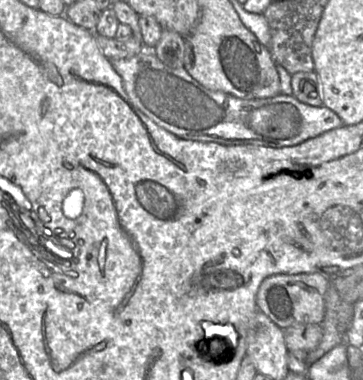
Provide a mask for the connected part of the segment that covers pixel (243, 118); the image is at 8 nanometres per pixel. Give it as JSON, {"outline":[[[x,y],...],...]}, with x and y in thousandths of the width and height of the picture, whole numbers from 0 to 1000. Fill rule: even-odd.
{"outline":[[[394,126],[366,150],[300,161],[333,200],[342,237],[361,268],[438,332],[501,366],[614,382],[788,387],[821,382],[945,329],[939,311],[912,287],[893,276],[840,274],[807,250],[766,247],[744,258],[680,263],[576,237],[545,218],[510,179],[479,182],[452,168],[430,147],[424,129]]]}

